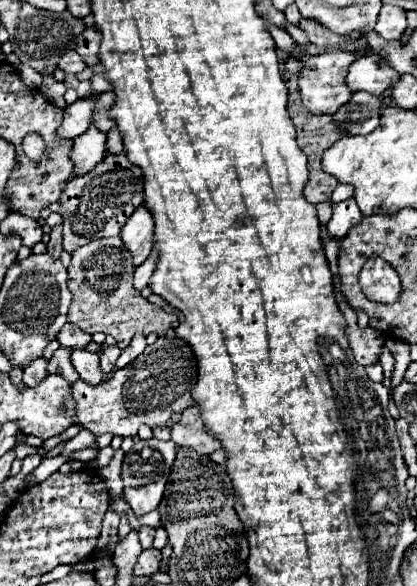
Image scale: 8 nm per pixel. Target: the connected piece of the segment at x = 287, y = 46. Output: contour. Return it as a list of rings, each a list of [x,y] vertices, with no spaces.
[[[287,36],[285,40],[279,40],[277,46],[285,52],[297,54],[297,58],[305,64],[305,68],[299,74],[299,92],[301,92],[301,98],[303,98],[303,104],[307,106],[307,110],[311,110],[315,114],[335,114],[343,104],[347,104],[351,100],[353,90],[347,90],[345,78],[347,78],[349,66],[357,60],[357,56],[353,52],[331,50],[331,52],[325,52],[321,56],[309,56],[309,54],[299,52],[299,48],[291,36]]]

